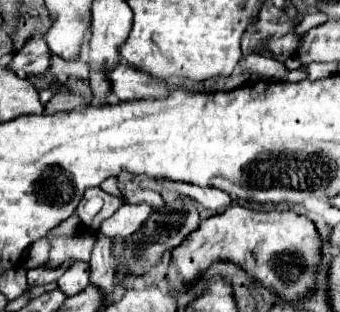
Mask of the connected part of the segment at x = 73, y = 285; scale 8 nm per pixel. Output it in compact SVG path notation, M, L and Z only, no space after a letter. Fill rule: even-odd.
M72 263L66 273L58 279L58 287L68 295L76 295L86 289L90 283L90 265L88 263Z

